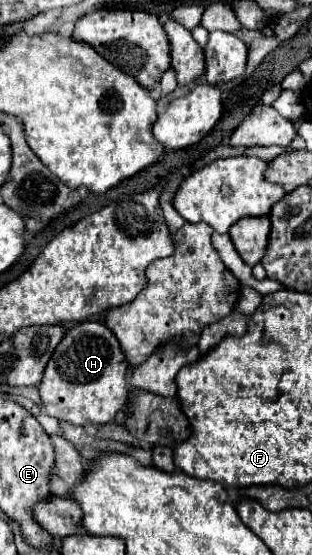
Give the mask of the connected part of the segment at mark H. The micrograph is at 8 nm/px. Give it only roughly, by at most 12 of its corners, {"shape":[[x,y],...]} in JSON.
{"shape":[[97,321],[67,331],[39,393],[45,413],[105,425],[129,361]]}

